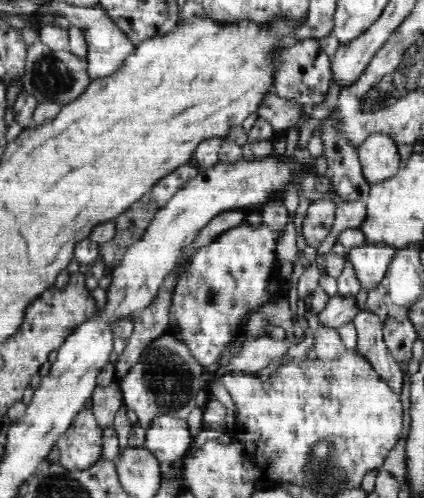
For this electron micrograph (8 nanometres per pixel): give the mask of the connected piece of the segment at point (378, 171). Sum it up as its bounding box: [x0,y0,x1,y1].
[358,134,401,187]

